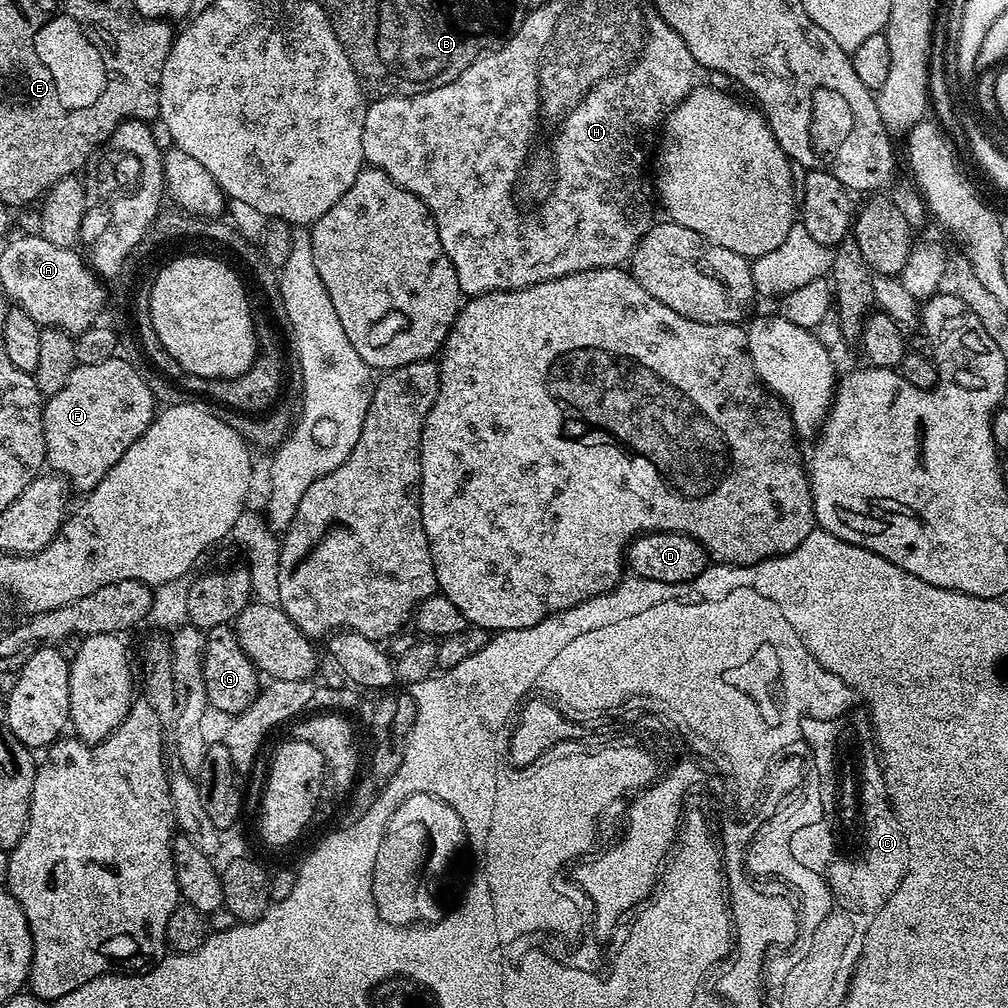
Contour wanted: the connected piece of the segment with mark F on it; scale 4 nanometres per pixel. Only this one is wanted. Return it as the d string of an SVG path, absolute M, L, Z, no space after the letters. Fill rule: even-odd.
M115 358L106 362L98 362L98 366L86 366L85 364L77 364L74 374L70 374L70 378L66 381L66 386L62 386L62 390L58 390L58 394L47 397L44 405L44 433L46 434L46 454L48 455L46 464L53 473L59 474L68 481L73 489L76 488L80 494L87 494L98 486L98 482L102 482L102 478L106 478L106 474L114 466L114 462L118 462L118 458L122 458L122 454L126 450L130 450L130 446L134 446L134 442L138 442L138 438L142 438L142 434L152 424L152 417L158 411L158 403L150 392L150 386L147 379L141 374L141 369L137 365L131 365L129 362L120 361Z

